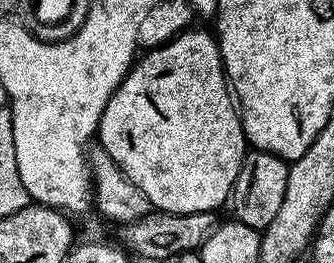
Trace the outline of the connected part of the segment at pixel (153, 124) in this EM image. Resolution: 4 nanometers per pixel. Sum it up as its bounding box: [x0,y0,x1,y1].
[97,27,249,213]

